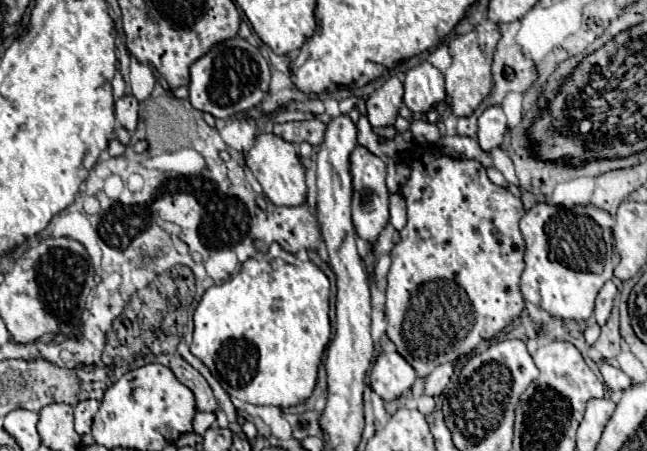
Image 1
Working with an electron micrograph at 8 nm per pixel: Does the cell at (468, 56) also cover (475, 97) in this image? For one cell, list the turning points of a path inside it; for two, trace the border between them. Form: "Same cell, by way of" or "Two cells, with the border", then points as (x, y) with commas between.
Same cell, by way of (473, 77)

